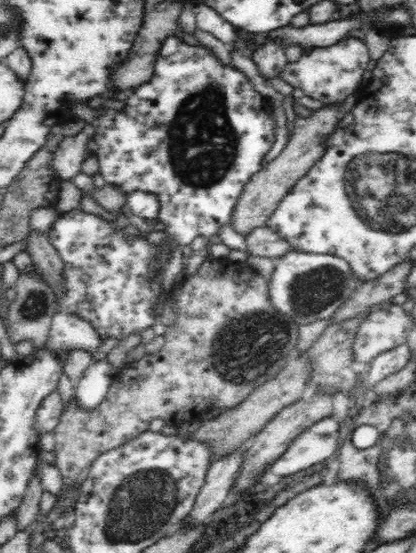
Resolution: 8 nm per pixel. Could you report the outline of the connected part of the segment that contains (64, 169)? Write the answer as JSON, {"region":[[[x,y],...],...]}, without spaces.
{"region":[[[88,124],[82,133],[66,136],[59,143],[53,157],[53,168],[61,180],[71,180],[81,172],[82,163],[90,156],[86,146],[88,139],[95,135],[95,128]]]}

